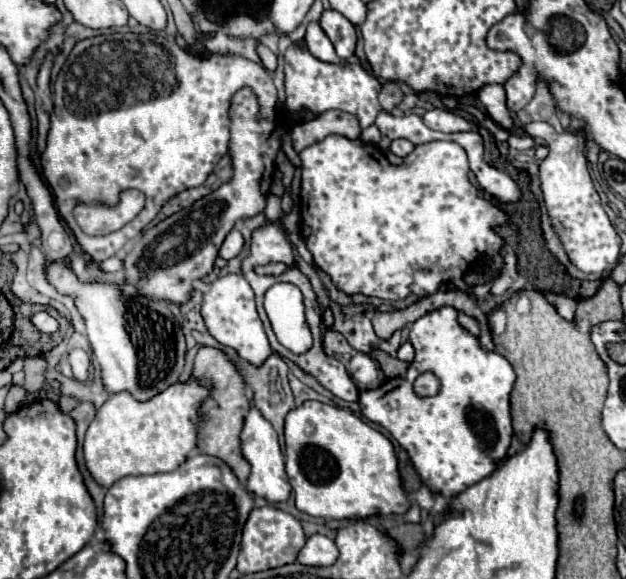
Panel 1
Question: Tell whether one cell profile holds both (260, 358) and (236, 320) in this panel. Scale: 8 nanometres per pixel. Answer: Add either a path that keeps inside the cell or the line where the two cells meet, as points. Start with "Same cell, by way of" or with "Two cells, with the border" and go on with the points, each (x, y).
Same cell, by way of (259, 352)

